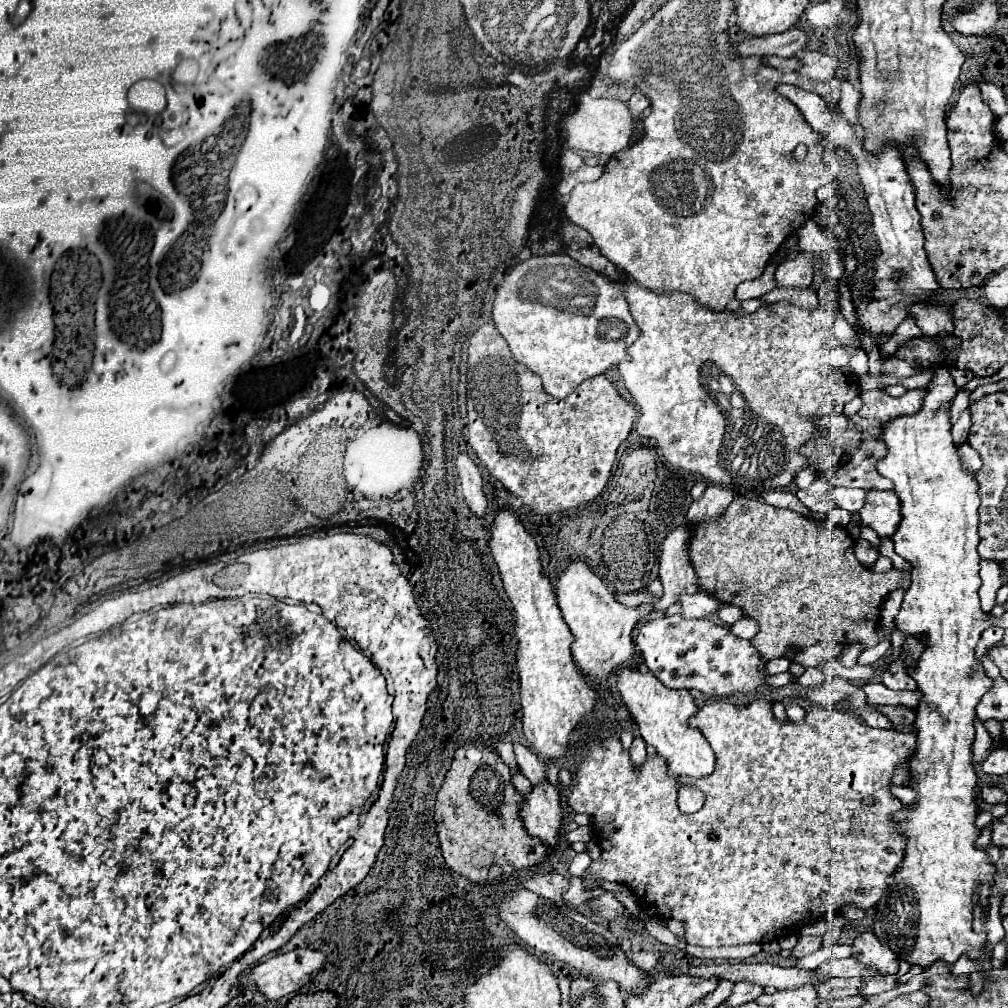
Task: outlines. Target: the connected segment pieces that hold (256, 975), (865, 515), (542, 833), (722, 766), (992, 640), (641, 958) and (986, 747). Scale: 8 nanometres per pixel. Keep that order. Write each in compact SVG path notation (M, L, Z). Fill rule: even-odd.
M292 950L252 966L248 976L266 1000L278 1000L308 984L324 962L326 956L322 952Z
M894 490L866 492L866 504L860 512L862 524L878 532L878 536L892 536L900 524L900 500Z
M542 780L542 784L534 784L532 792L524 796L520 804L520 816L532 836L538 836L548 846L556 844L562 824L558 788L548 780Z
M758 698L752 700L746 706L736 706L724 700L714 700L710 704L704 704L694 716L690 716L690 728L698 728L708 744L712 746L716 754L716 768L710 776L702 780L688 780L688 778L674 778L666 772L666 760L662 756L648 756L646 762L640 766L634 766L630 760L628 750L622 748L620 740L614 736L598 736L598 734L586 734L586 748L588 754L582 758L580 768L576 770L574 776L574 788L566 796L568 806L574 812L588 814L592 818L592 838L600 846L602 854L598 860L592 860L592 864L586 870L586 880L584 888L592 890L598 888L602 882L620 882L626 884L632 894L636 896L638 904L642 910L646 910L662 920L678 920L684 924L684 938L688 944L698 944L698 946L738 946L738 944L766 944L766 942L776 942L780 938L798 934L790 930L800 930L808 924L814 924L816 920L824 916L834 916L840 912L842 906L854 904L860 910L872 908L886 892L888 886L888 876L900 866L902 856L904 856L904 846L906 838L898 836L898 828L894 828L894 822L888 818L888 814L894 814L904 808L902 802L898 802L890 792L890 778L894 774L896 766L906 766L908 760L912 758L914 746L916 746L916 734L914 732L898 732L898 730L878 730L866 726L856 714L852 712L840 712L840 710L828 710L822 706L806 706L806 716L804 720L792 722L792 720L776 720L772 712L772 700L768 698ZM678 782L684 784L694 784L706 794L706 804L700 812L696 814L682 814L678 810L676 798L678 798Z
M990 627L984 630L981 634L981 638L976 646L975 656L976 659L981 662L982 656L987 652L992 645L999 642L1003 638L1002 628Z
M640 950L640 952L628 952L628 954L626 954L626 960L630 960L632 964L636 964L638 968L650 972L650 970L654 970L654 966L658 964L660 954L658 954L658 952L644 952L644 950Z
M977 718L974 720L974 727L975 738L972 744L972 753L973 764L975 765L983 761L987 756L989 750L992 748L993 740L983 724Z

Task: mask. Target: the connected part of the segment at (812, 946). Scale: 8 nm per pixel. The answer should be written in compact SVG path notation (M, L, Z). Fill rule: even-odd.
M802 936L798 940L798 944L792 948L792 956L794 958L802 958L806 954L812 954L814 950L818 950L822 946L822 938L820 936Z

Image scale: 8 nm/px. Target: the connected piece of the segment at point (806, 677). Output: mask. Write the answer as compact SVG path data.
M806 668L806 672L798 678L798 686L802 688L814 688L818 684L824 684L824 674L818 668Z

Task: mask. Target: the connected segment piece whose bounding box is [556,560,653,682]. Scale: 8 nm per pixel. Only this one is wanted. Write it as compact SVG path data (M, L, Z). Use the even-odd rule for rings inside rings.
M580 560L568 564L568 568L558 576L556 600L570 632L574 634L572 656L586 678L606 682L618 666L632 662L634 644L630 636L636 620L653 611L651 604L641 604L638 608L622 608L620 604L614 604L614 596L606 584Z

